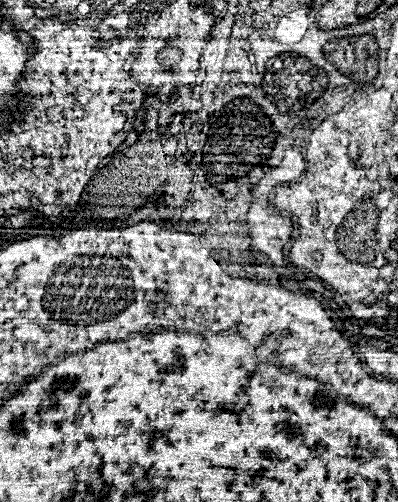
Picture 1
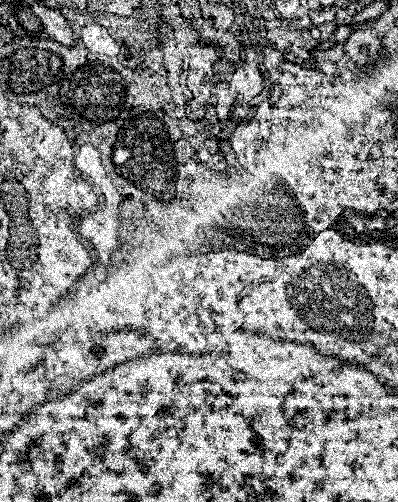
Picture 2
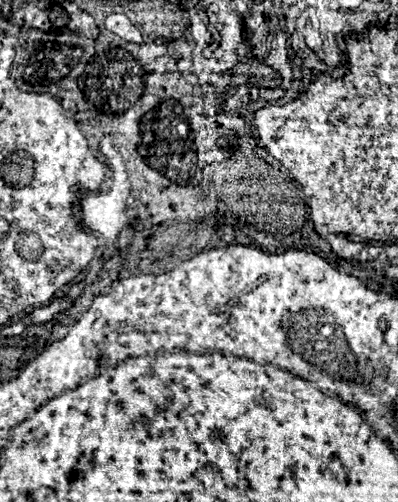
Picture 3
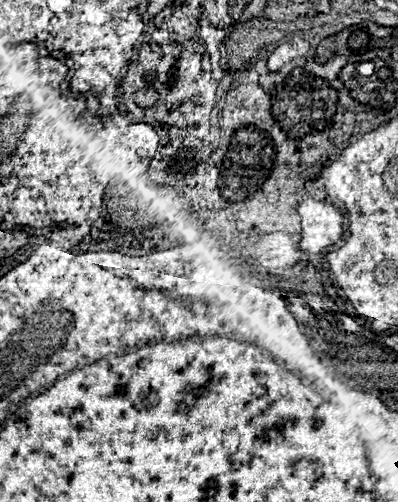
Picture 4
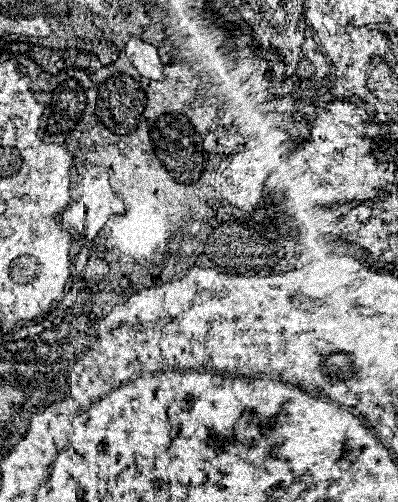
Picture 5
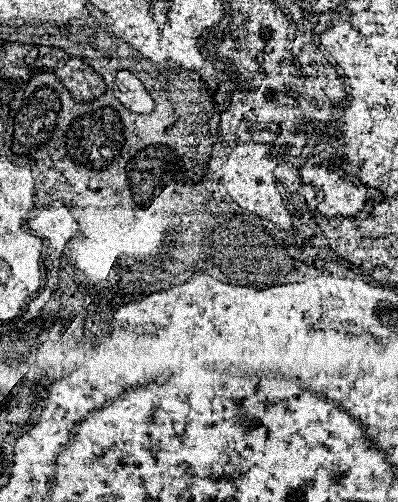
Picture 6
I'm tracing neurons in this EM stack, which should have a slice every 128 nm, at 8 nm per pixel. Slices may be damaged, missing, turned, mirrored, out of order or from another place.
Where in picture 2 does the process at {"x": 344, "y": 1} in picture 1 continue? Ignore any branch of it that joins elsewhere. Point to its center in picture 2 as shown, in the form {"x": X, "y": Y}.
{"x": 55, "y": 26}

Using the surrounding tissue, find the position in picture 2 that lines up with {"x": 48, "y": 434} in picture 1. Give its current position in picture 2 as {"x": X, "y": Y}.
{"x": 362, "y": 423}

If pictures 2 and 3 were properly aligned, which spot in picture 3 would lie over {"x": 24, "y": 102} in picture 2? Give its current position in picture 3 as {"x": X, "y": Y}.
{"x": 42, "y": 87}

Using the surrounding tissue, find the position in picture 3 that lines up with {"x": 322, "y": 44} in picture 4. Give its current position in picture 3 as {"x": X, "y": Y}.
{"x": 98, "y": 29}

